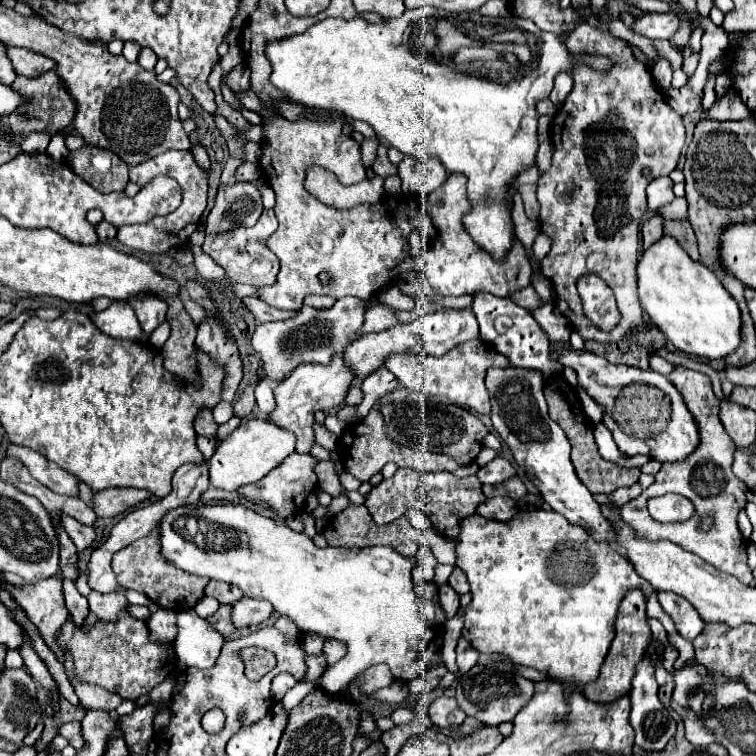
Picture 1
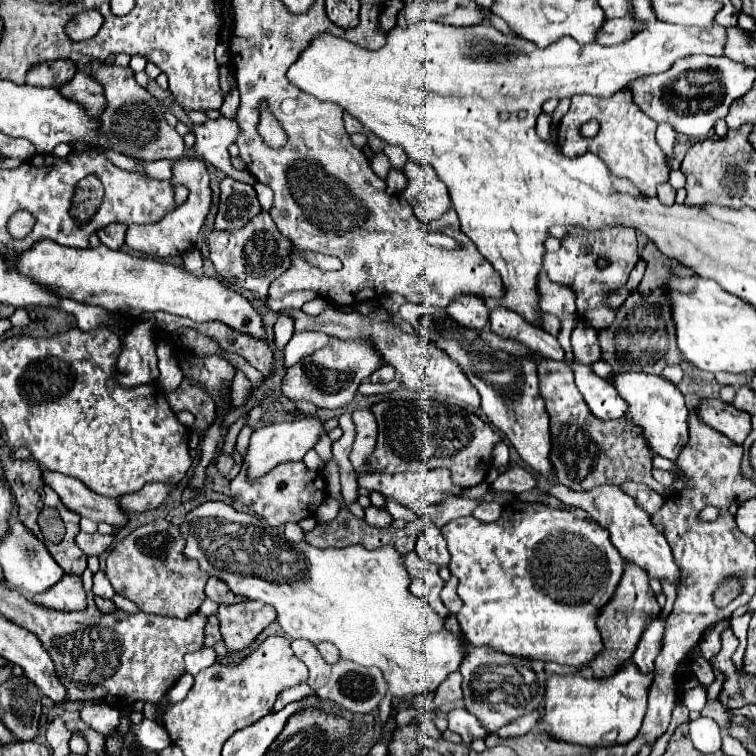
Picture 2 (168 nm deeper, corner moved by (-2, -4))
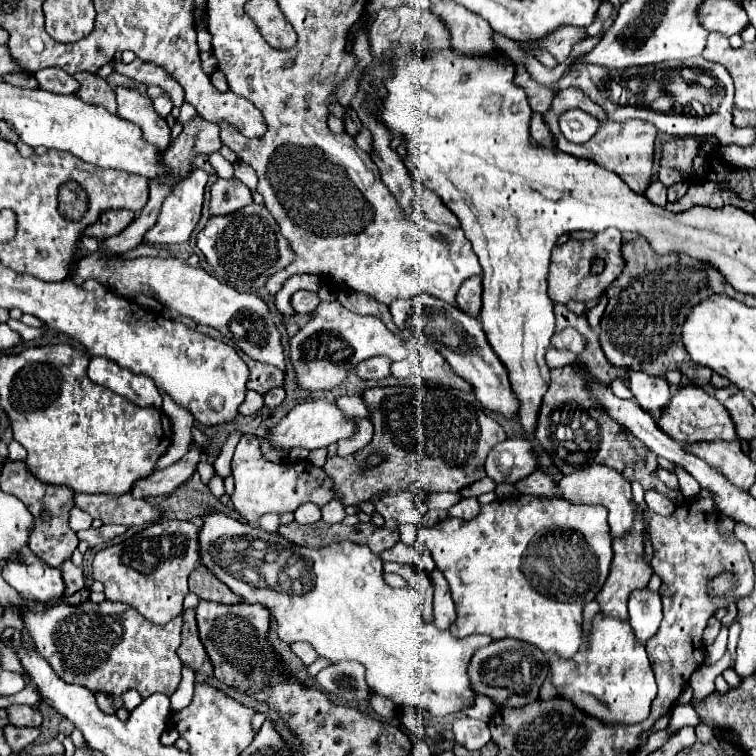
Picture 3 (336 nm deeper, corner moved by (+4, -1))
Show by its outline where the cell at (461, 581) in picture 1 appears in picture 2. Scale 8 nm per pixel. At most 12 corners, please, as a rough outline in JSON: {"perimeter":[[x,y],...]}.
{"perimeter":[[450,577],[442,589],[442,601],[450,615],[456,615],[462,607],[456,597],[458,579]]}

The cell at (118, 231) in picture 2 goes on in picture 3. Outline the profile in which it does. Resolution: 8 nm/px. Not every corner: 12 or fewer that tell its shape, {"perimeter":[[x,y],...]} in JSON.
{"perimeter":[[108,210],[84,236],[116,236],[134,220],[129,210]]}

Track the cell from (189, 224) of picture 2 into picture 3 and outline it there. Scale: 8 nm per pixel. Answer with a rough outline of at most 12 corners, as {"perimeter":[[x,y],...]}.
{"perimeter":[[192,170],[166,198],[146,244],[188,242],[208,172]]}

